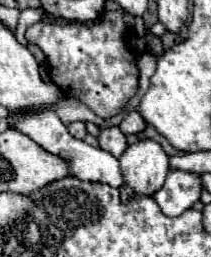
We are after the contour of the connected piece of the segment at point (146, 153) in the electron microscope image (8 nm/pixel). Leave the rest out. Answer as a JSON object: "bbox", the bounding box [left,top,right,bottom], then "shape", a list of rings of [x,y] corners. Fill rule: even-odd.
{"bbox":[119,139,169,197],"shape":[[[139,139],[119,157],[119,165],[127,185],[121,189],[125,197],[153,195],[169,173],[169,155],[153,139]]]}

